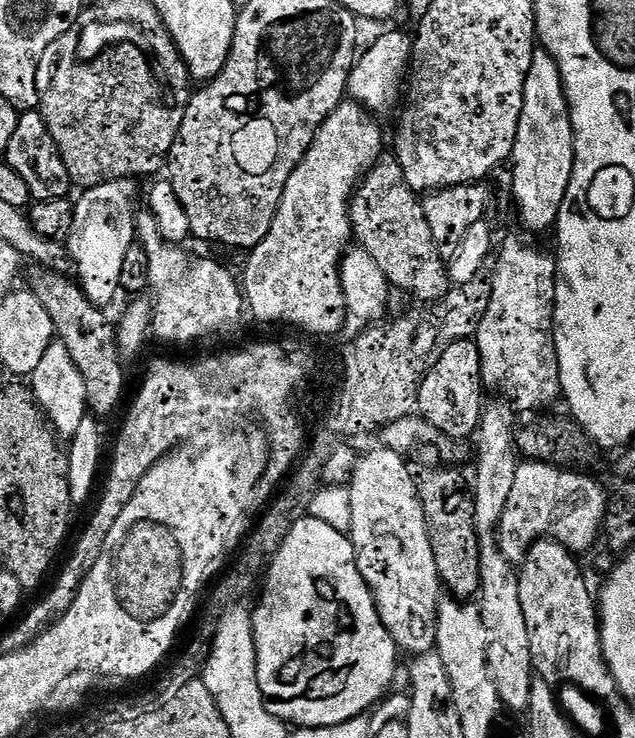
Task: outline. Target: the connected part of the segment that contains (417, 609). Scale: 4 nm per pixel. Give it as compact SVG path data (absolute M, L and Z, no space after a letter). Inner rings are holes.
M377 447L377 452L372 452L368 457L361 459L352 471L352 480L388 480L389 496L383 496L380 492L352 492L352 509L354 510L354 522L350 539L356 551L356 565L362 574L362 578L372 591L372 597L376 599L376 609L380 615L380 621L386 626L390 638L395 642L401 653L409 652L409 657L415 658L433 651L436 646L436 621L440 619L440 602L442 599L442 585L438 566L434 562L434 550L430 546L430 538L426 530L426 518L424 507L419 495L411 494L404 489L404 480L411 481L414 472L408 469L409 461L399 456L393 450ZM384 556L392 556L392 562L386 562L384 568Z

